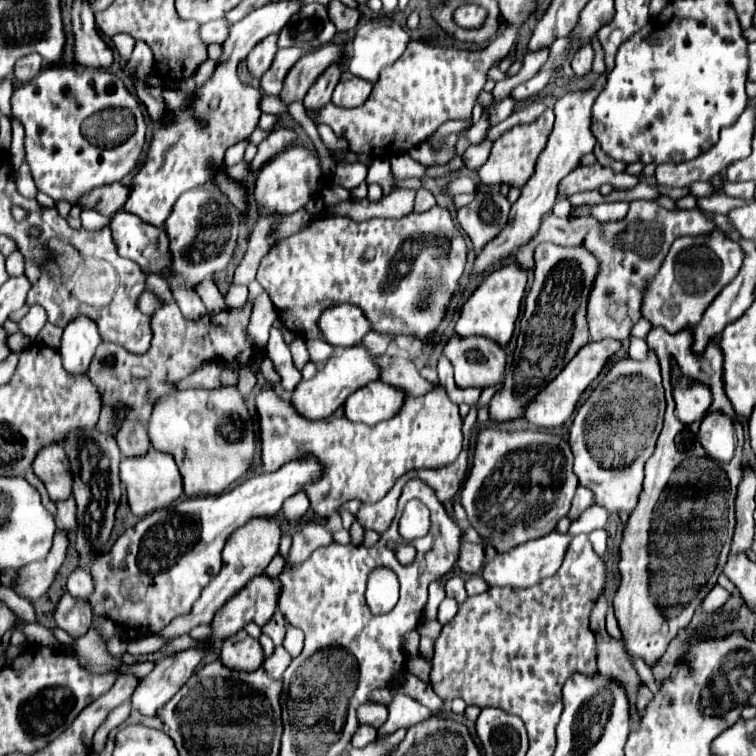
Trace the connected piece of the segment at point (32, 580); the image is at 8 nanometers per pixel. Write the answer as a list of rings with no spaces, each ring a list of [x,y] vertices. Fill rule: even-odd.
[[[57,531],[53,537],[53,547],[51,547],[49,555],[45,557],[45,561],[31,563],[31,565],[25,565],[23,569],[19,569],[19,579],[17,579],[15,591],[29,601],[37,601],[39,597],[43,597],[47,593],[47,589],[51,587],[51,583],[55,581],[59,567],[65,561],[67,547],[69,547],[67,533]]]

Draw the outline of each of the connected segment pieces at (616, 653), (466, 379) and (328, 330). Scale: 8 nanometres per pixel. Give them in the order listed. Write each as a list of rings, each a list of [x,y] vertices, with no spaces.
[[[601,595],[593,613],[591,613],[591,631],[597,637],[597,659],[599,659],[599,673],[607,673],[607,677],[615,677],[619,685],[625,687],[627,699],[631,701],[631,719],[639,723],[637,713],[637,689],[641,687],[641,679],[633,669],[631,661],[625,655],[621,641],[615,641],[605,631],[605,611],[607,599]]]
[[[451,335],[443,347],[443,355],[451,361],[459,387],[497,385],[505,369],[505,351],[481,335]]]
[[[335,305],[321,313],[319,331],[321,337],[333,347],[353,347],[371,331],[371,325],[363,317],[361,309],[353,305]]]

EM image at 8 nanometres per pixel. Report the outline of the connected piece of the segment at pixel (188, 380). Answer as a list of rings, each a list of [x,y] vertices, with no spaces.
[[[207,363],[199,371],[191,373],[183,381],[179,381],[179,385],[175,385],[175,389],[177,391],[181,391],[181,389],[217,389],[217,387],[221,387],[221,383],[219,383],[221,369],[223,369],[221,363]]]

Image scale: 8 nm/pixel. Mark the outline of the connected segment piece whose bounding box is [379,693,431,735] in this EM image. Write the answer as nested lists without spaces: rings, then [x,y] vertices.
[[[397,693],[393,697],[393,701],[389,703],[389,719],[379,729],[379,735],[393,733],[395,729],[401,729],[401,727],[407,729],[429,717],[431,717],[431,709],[423,707],[421,703],[417,703],[409,697],[403,697],[403,693]]]

